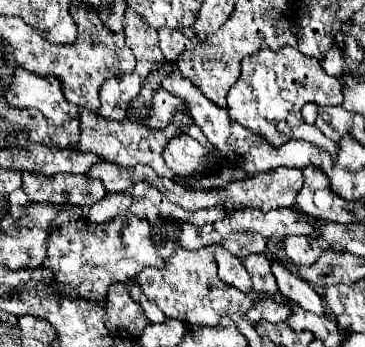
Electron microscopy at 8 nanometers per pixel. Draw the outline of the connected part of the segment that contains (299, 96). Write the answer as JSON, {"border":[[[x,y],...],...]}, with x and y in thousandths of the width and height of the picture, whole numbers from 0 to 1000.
{"border":[[[721,135],[710,153],[660,176],[660,222],[622,268],[622,320],[638,349],[726,395],[737,418],[759,424],[792,401],[830,401],[879,424],[907,447],[907,458],[918,458],[929,441],[929,412],[896,401],[863,360],[841,360],[825,337],[825,308],[847,294],[863,294],[874,305],[937,303],[934,256],[940,245],[929,239],[929,228],[896,216],[874,170],[841,164],[797,135],[770,135],[759,147]]]}

